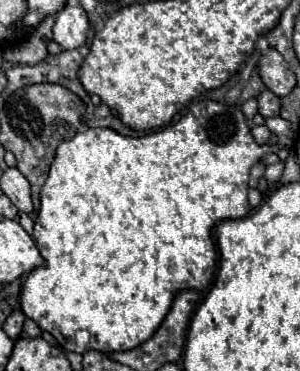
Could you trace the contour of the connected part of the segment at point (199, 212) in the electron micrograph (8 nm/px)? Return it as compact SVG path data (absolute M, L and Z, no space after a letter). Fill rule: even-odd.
M199 101L189 107L187 115L183 115L175 125L169 125L161 131L155 131L151 135L141 137L125 137L119 135L113 129L107 127L89 127L85 131L79 131L71 141L63 141L55 151L55 161L51 163L49 175L45 185L41 187L41 207L35 219L35 231L33 237L37 241L37 247L41 255L45 257L45 267L39 267L27 275L27 281L21 291L21 309L25 317L33 319L43 331L49 331L67 351L75 351L83 355L89 349L101 351L101 353L113 353L113 351L127 351L135 349L137 345L145 343L161 325L165 319L175 295L185 289L203 291L213 283L215 275L215 261L217 261L217 249L213 241L213 227L225 219L241 219L243 215L251 213L251 205L247 201L247 189L249 189L249 169L253 163L257 163L263 155L277 154L283 145L279 142L274 145L259 145L255 143L251 135L251 127L247 125L247 119L239 105L225 105L217 101ZM77 329L85 329L91 333L91 341L87 347L75 345L75 333Z

